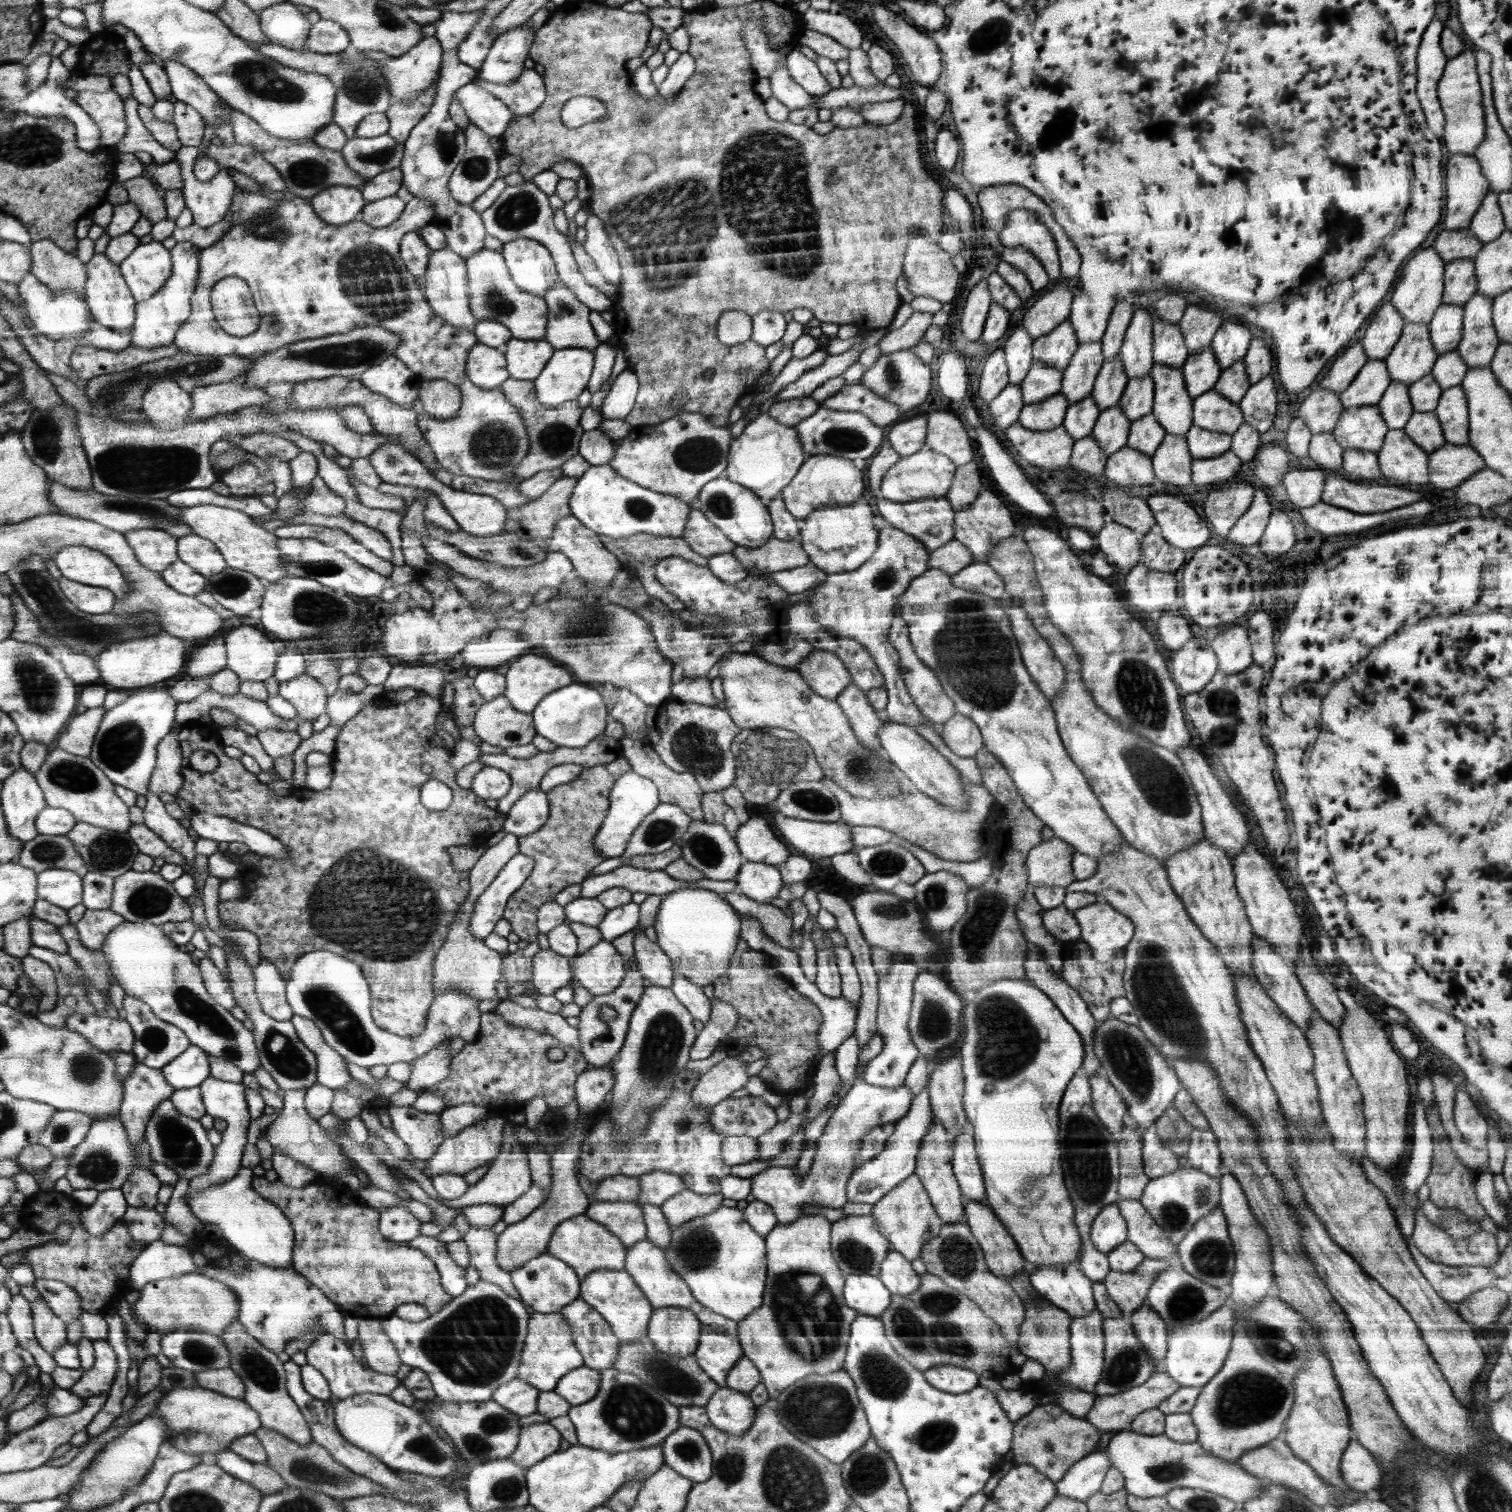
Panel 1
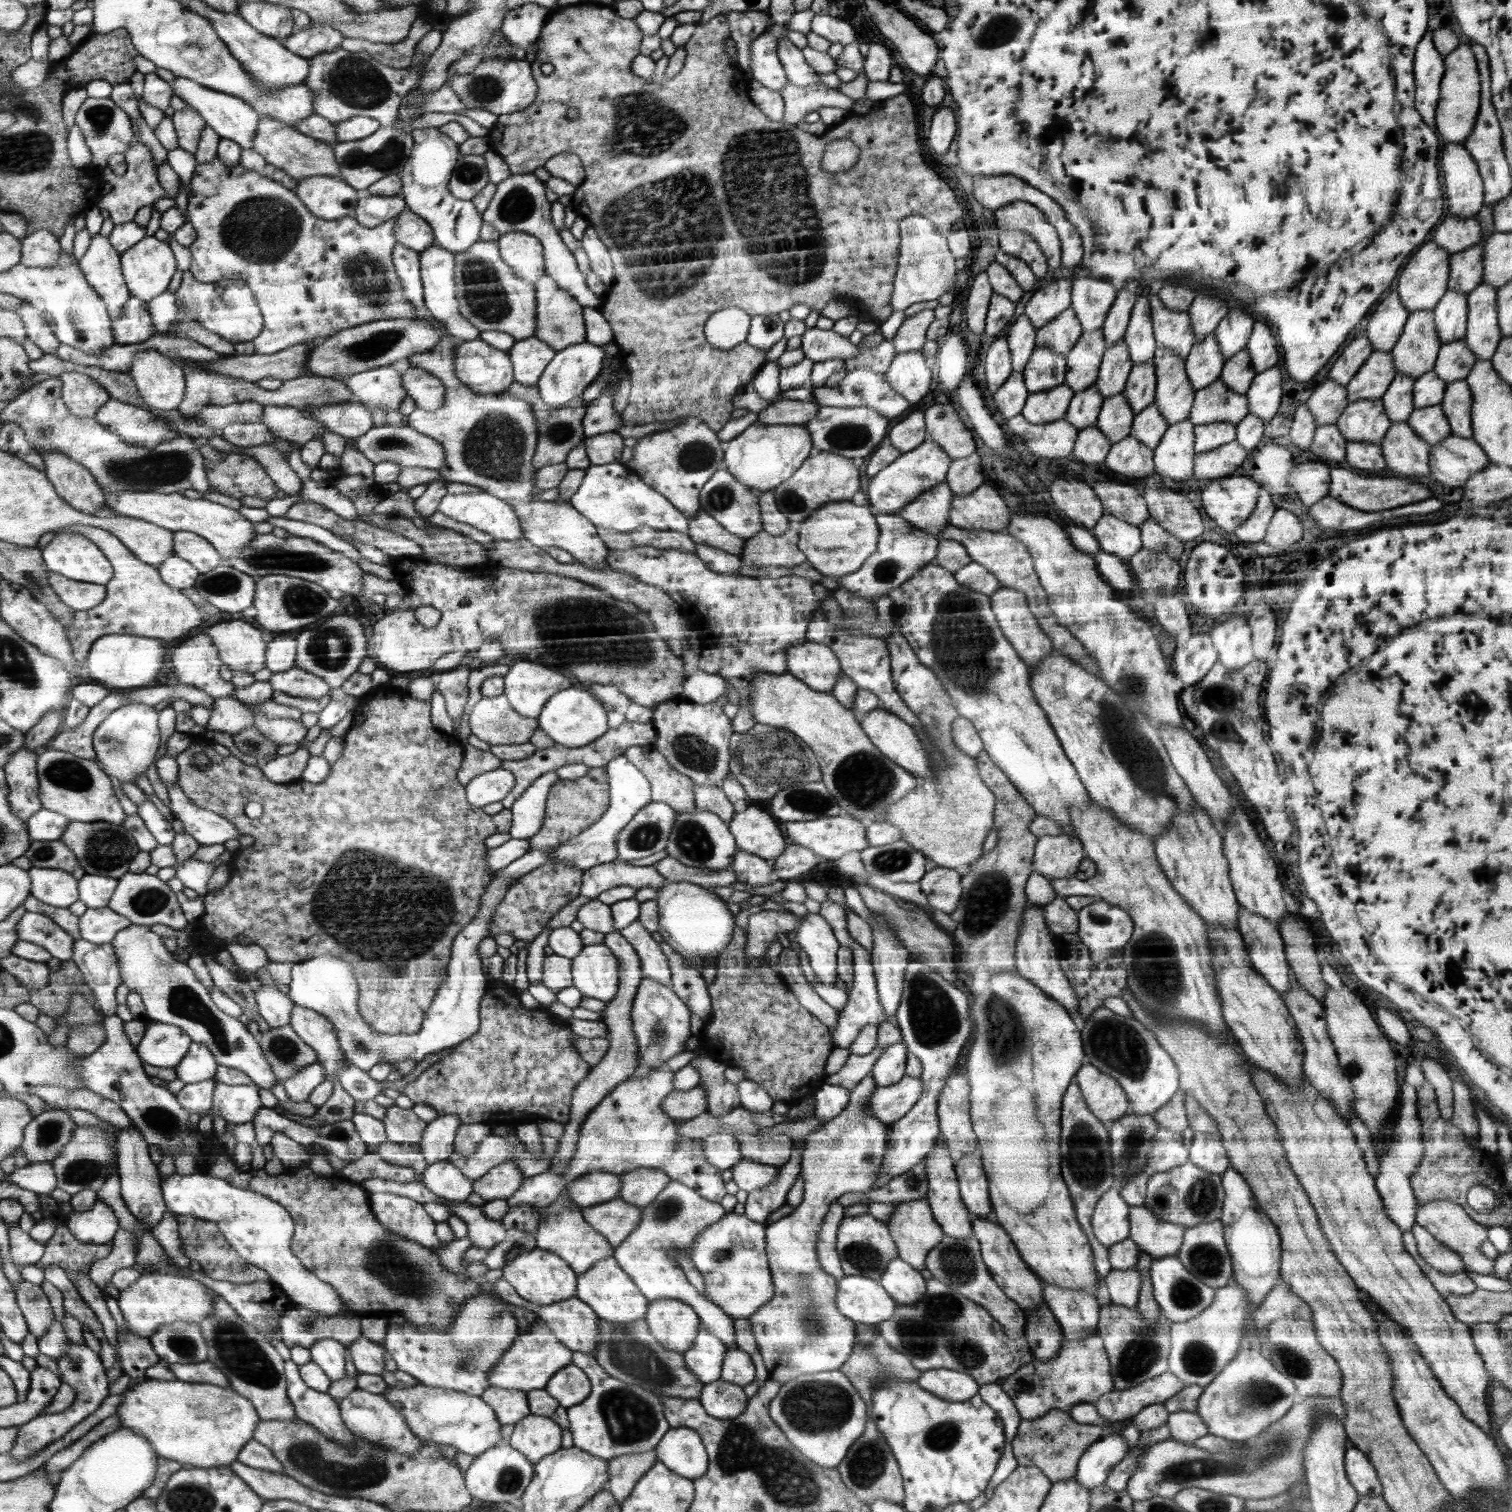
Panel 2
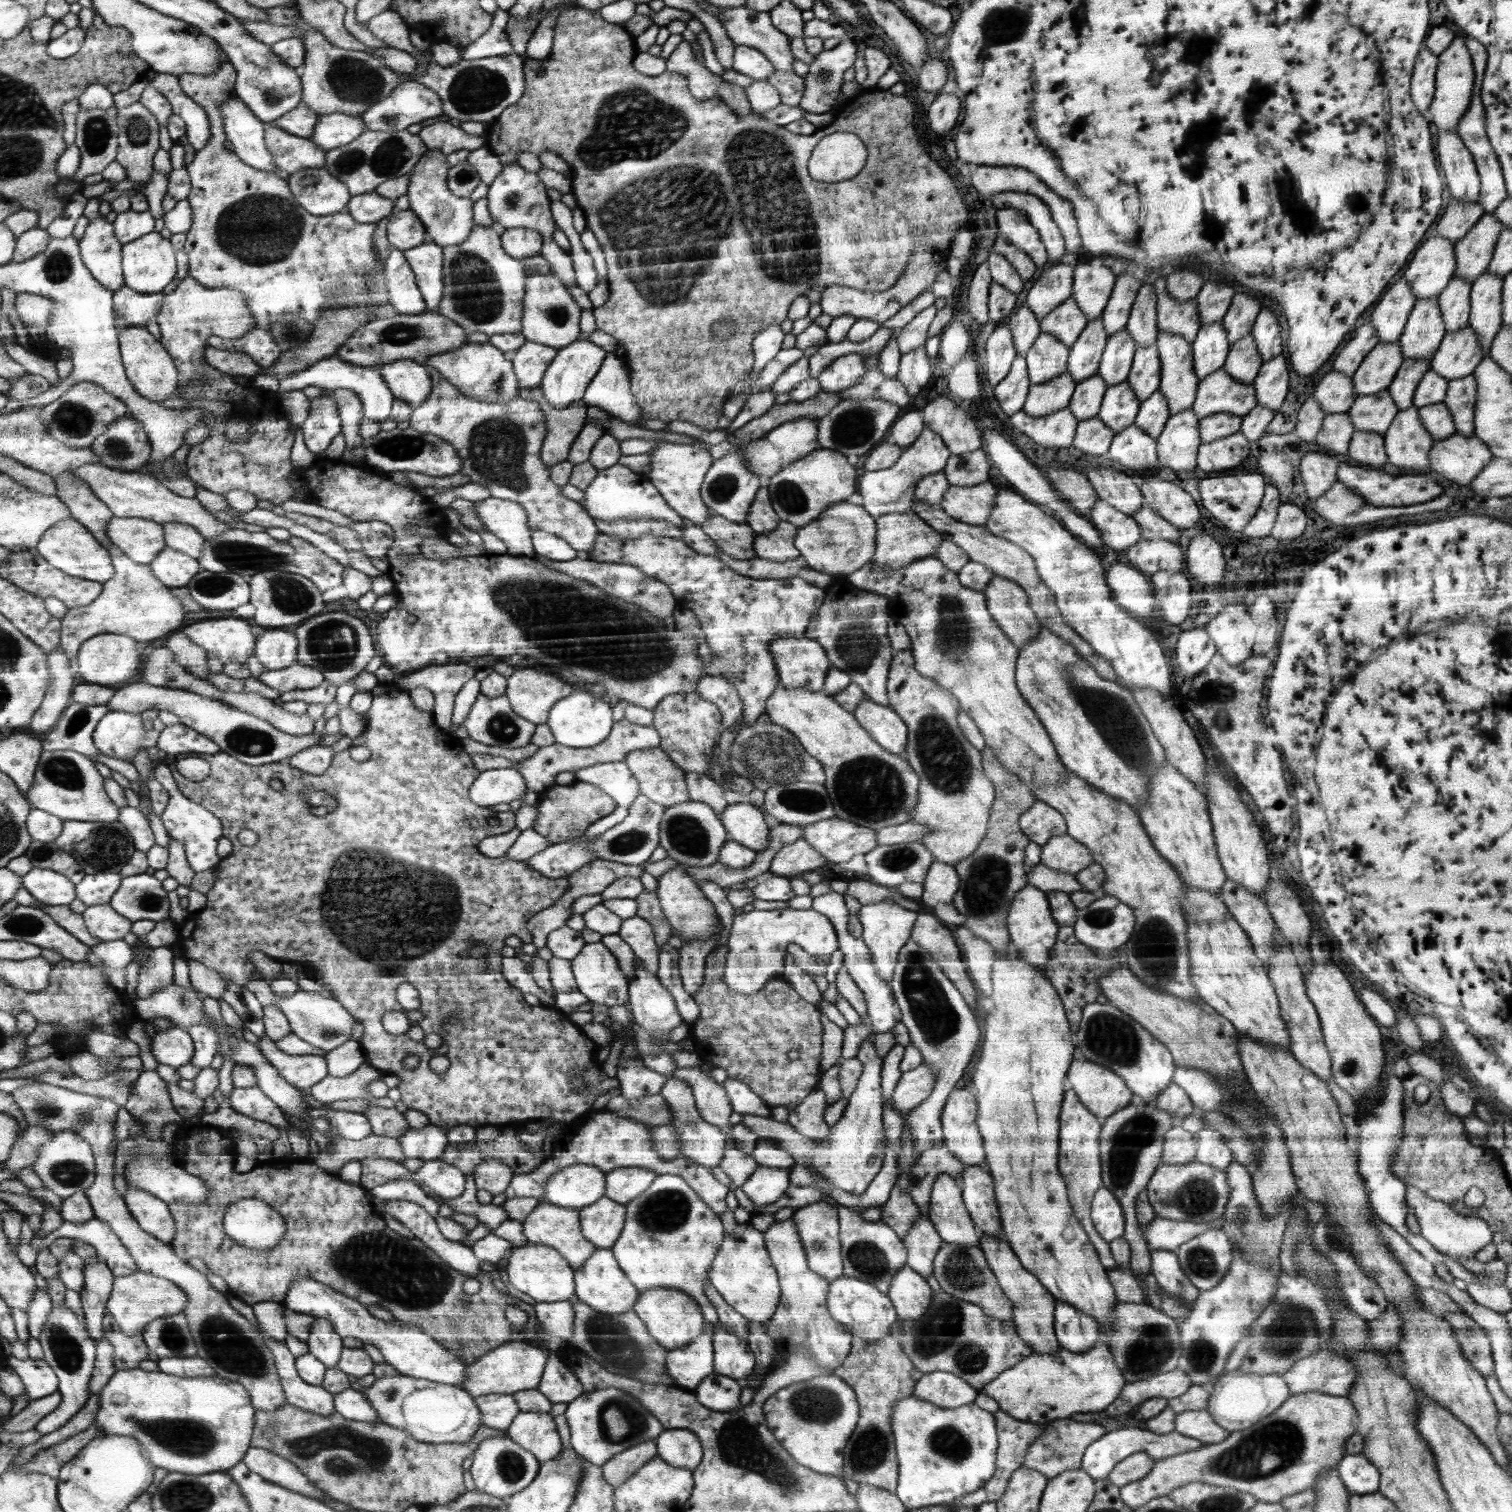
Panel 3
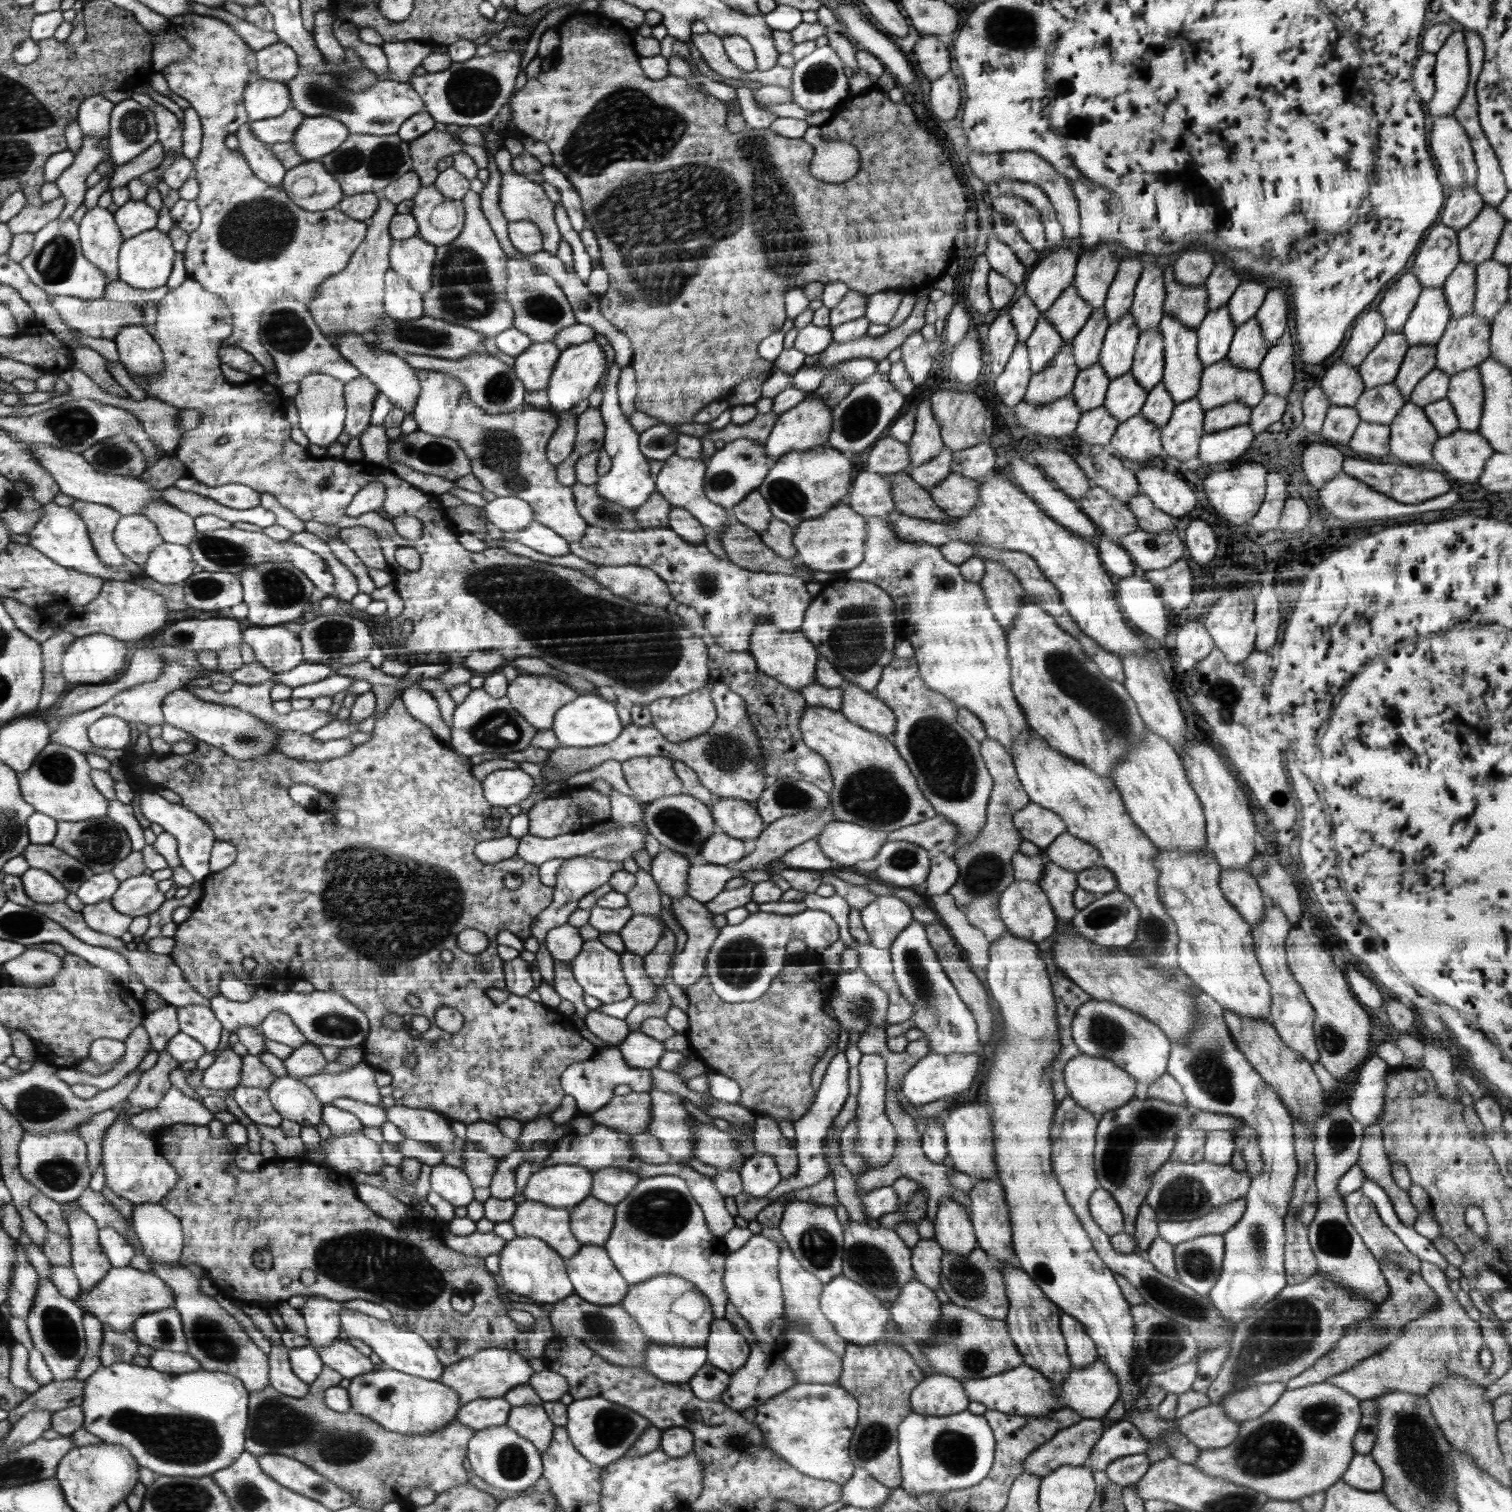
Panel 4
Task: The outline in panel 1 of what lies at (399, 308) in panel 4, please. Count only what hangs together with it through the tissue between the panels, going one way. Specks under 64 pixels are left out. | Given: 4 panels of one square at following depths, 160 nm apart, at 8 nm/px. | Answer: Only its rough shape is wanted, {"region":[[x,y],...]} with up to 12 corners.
{"region":[[422,233],[403,236],[400,257],[422,289],[432,252]]}

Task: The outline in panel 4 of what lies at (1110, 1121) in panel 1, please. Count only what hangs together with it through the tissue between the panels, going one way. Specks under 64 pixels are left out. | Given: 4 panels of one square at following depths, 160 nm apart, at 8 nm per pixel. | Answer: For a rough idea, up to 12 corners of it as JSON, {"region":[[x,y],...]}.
{"region":[[1084,1053],[1065,1064],[1069,1097],[1097,1117],[1135,1098],[1137,1080]]}

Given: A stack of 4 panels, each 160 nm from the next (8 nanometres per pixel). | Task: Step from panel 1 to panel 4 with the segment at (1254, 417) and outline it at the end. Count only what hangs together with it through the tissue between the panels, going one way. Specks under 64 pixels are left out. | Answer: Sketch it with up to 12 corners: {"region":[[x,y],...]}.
{"region":[[1289,329],[1257,368],[1265,392],[1286,397],[1294,381]]}

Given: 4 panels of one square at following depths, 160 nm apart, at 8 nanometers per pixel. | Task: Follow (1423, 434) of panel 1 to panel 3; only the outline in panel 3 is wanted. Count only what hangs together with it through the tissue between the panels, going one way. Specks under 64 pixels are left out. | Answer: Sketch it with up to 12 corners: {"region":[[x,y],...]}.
{"region":[[1442,403],[1418,409],[1421,423],[1434,442],[1456,433],[1448,407]]}

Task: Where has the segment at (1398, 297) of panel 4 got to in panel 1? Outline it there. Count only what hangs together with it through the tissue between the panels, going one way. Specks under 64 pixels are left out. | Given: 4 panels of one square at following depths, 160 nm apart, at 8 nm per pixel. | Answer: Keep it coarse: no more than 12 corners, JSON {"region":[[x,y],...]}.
{"region":[[1388,301],[1360,340],[1367,360],[1385,360],[1405,322]]}

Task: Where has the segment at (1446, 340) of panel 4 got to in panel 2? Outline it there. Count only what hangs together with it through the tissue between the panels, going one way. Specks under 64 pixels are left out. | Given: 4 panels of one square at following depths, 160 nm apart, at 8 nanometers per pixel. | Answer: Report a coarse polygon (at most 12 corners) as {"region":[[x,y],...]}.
{"region":[[1464,339],[1441,345],[1433,371],[1465,380],[1477,361]]}

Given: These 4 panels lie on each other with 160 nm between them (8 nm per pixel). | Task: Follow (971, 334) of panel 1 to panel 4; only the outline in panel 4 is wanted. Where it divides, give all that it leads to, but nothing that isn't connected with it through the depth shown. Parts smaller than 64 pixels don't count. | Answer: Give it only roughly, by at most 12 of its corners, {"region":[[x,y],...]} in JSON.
{"region":[[977,256],[968,289],[971,308],[986,315],[994,308],[988,294],[991,263]]}

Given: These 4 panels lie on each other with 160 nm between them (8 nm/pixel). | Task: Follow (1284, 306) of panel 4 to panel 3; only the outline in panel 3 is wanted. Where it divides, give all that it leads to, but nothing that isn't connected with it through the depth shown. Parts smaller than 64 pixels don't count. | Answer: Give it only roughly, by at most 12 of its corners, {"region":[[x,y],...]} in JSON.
{"region":[[1262,308],[1252,325],[1263,362],[1282,354],[1278,317]]}

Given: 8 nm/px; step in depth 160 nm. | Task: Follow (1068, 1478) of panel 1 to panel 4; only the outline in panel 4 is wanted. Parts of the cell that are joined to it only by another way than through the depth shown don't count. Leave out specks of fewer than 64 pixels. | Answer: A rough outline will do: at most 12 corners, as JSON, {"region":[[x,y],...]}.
{"region":[[1126,1418],[1108,1426],[1090,1452],[1093,1471],[1144,1454],[1150,1445]]}

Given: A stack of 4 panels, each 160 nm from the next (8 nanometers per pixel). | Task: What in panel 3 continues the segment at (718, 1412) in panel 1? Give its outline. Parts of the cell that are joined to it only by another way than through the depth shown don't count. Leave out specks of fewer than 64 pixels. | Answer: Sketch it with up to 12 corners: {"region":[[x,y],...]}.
{"region":[[716,1372],[693,1391],[717,1411],[738,1407],[741,1382]]}

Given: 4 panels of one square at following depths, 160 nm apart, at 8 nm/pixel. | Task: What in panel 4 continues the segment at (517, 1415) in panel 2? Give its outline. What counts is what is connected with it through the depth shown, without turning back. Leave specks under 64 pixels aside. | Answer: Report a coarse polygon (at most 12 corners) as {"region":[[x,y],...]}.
{"region":[[503,1397],[464,1404],[458,1420],[482,1430],[507,1424],[514,1406]]}

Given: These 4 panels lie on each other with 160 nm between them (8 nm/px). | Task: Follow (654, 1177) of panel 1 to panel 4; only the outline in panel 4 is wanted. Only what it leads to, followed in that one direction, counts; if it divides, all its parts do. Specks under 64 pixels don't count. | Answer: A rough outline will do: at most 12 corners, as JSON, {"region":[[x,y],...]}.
{"region":[[621,1168],[594,1171],[591,1195],[622,1202],[642,1179]]}

